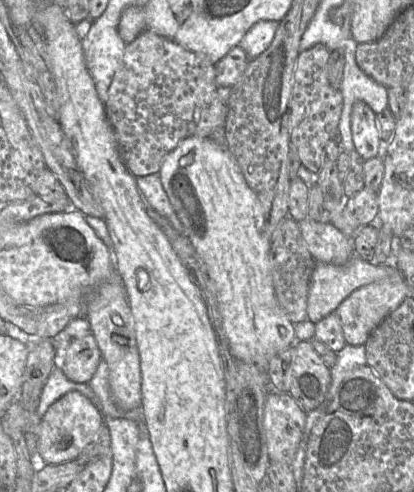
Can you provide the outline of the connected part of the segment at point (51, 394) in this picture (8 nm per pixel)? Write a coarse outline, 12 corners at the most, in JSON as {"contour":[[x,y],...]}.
{"contour":[[57,366],[51,370],[36,407],[39,418],[51,404],[69,391],[85,395],[99,410],[88,383],[69,380]]}

